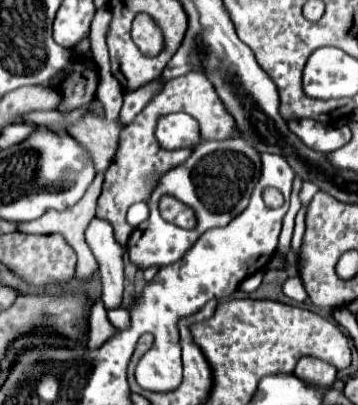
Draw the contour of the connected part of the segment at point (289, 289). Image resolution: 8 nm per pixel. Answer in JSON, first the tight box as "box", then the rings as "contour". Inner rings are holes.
{"box":[283,279,307,301],"contour":[[[287,279],[283,283],[283,295],[291,297],[293,301],[305,301],[307,299],[307,293],[303,289],[303,283],[301,279]]]}

